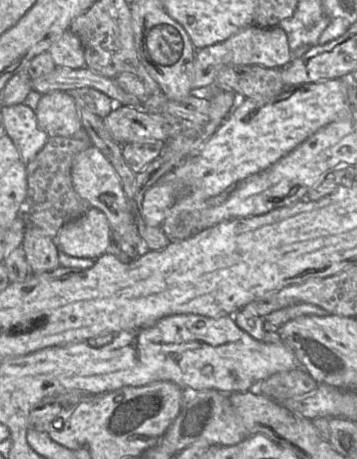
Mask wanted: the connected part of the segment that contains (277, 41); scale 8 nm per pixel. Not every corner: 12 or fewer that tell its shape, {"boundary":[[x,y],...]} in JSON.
{"boundary":[[255,23],[197,49],[193,91],[235,65],[286,67],[286,32]]}

